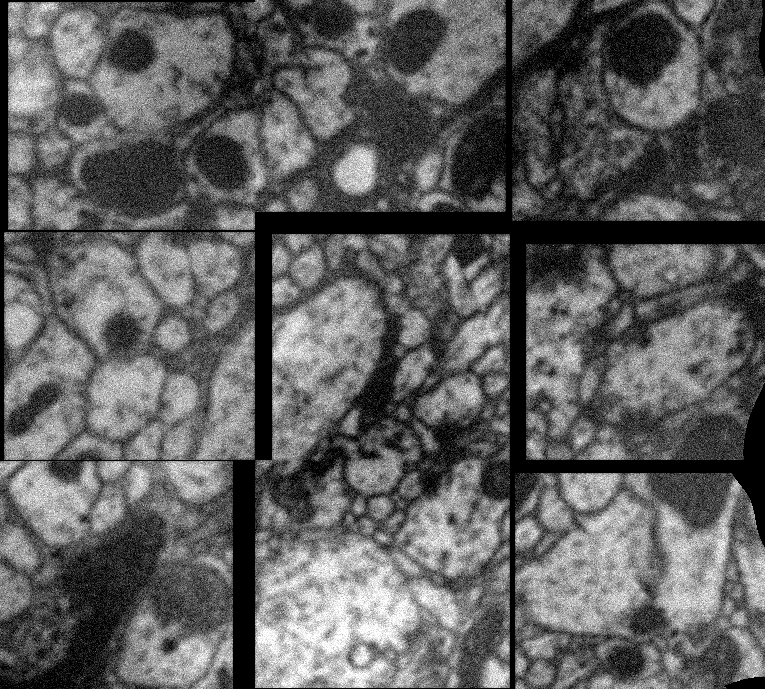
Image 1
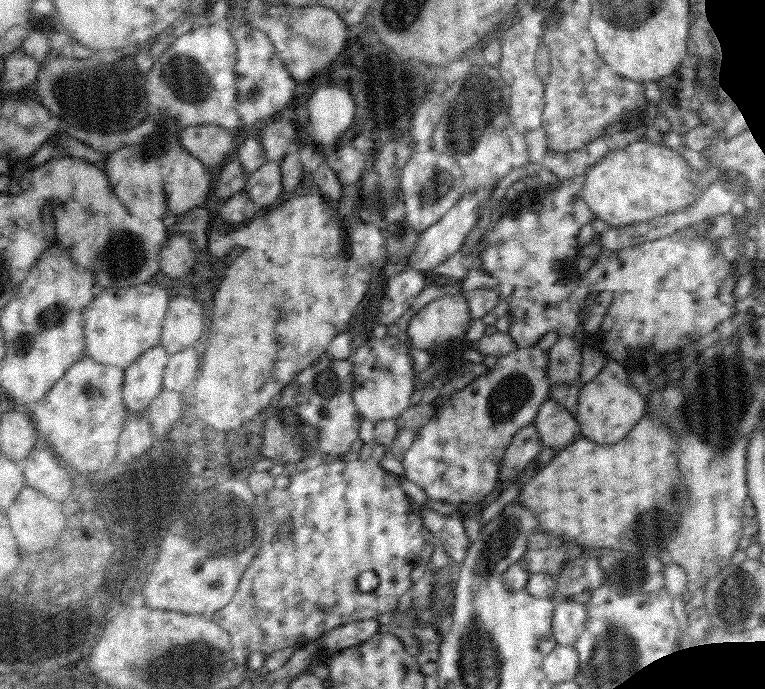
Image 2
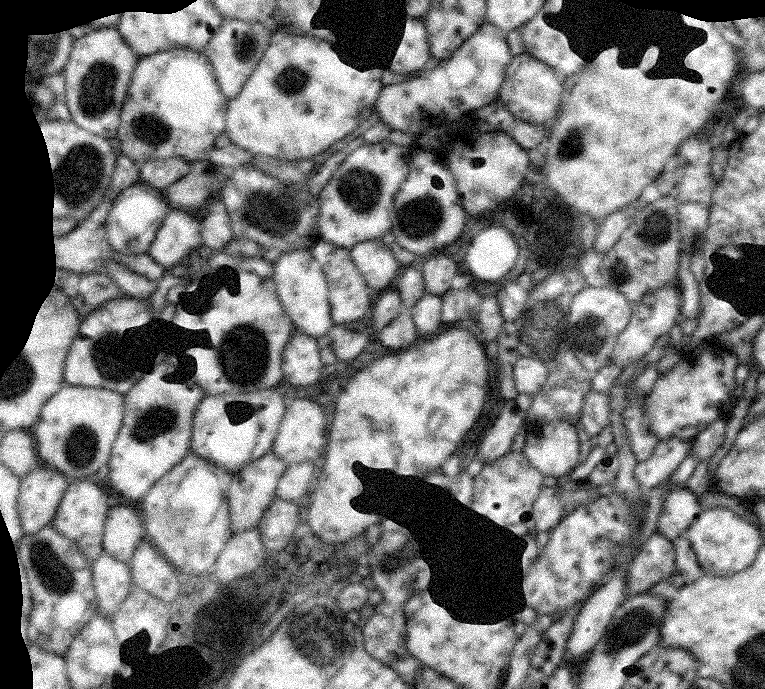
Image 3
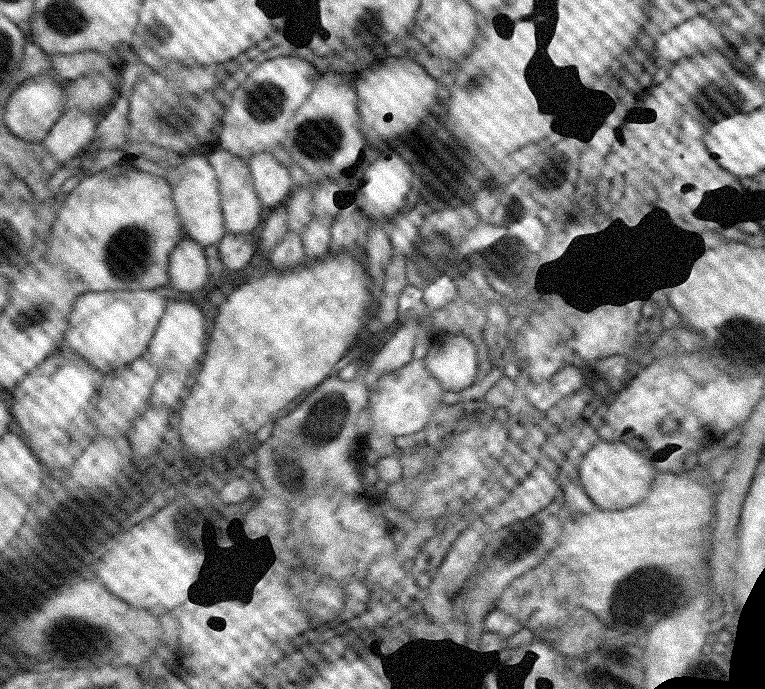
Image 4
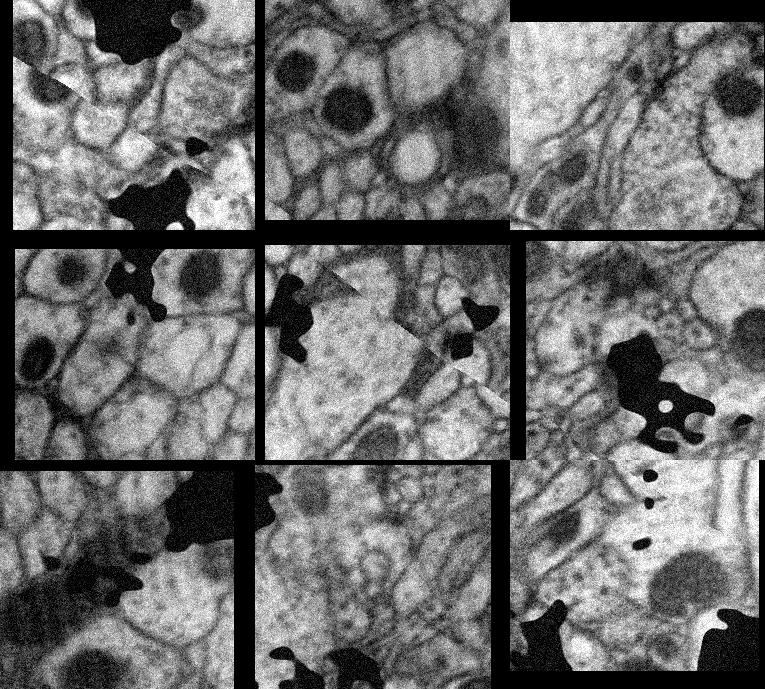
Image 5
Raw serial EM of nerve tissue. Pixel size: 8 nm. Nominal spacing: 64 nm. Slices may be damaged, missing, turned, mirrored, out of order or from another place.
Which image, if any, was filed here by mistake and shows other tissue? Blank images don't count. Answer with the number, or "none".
none

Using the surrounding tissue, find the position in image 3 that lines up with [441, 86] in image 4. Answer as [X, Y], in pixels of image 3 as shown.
[535, 156]

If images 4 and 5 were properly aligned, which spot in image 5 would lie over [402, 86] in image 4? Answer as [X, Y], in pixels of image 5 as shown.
[431, 52]

